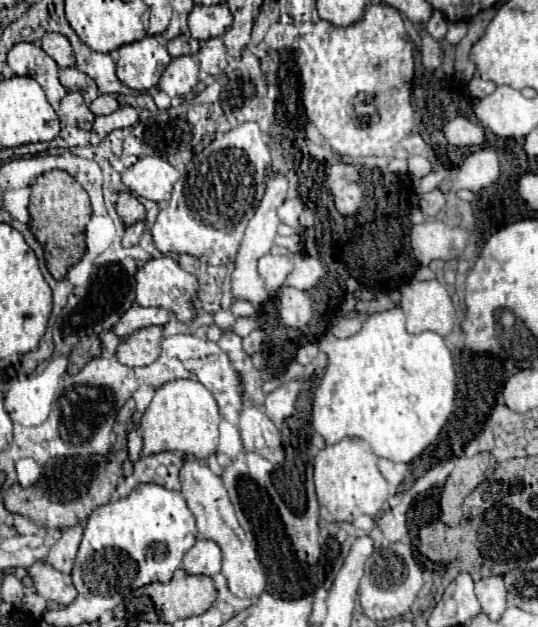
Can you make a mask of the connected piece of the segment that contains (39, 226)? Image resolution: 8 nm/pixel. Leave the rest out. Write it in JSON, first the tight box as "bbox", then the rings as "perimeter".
{"bbox":[29,171,91,279],"perimeter":[[[47,171],[37,177],[31,185],[31,203],[29,203],[29,227],[35,239],[43,247],[43,257],[49,273],[55,279],[63,279],[67,269],[75,265],[85,253],[85,225],[91,219],[89,197],[83,187],[65,171]]]}

